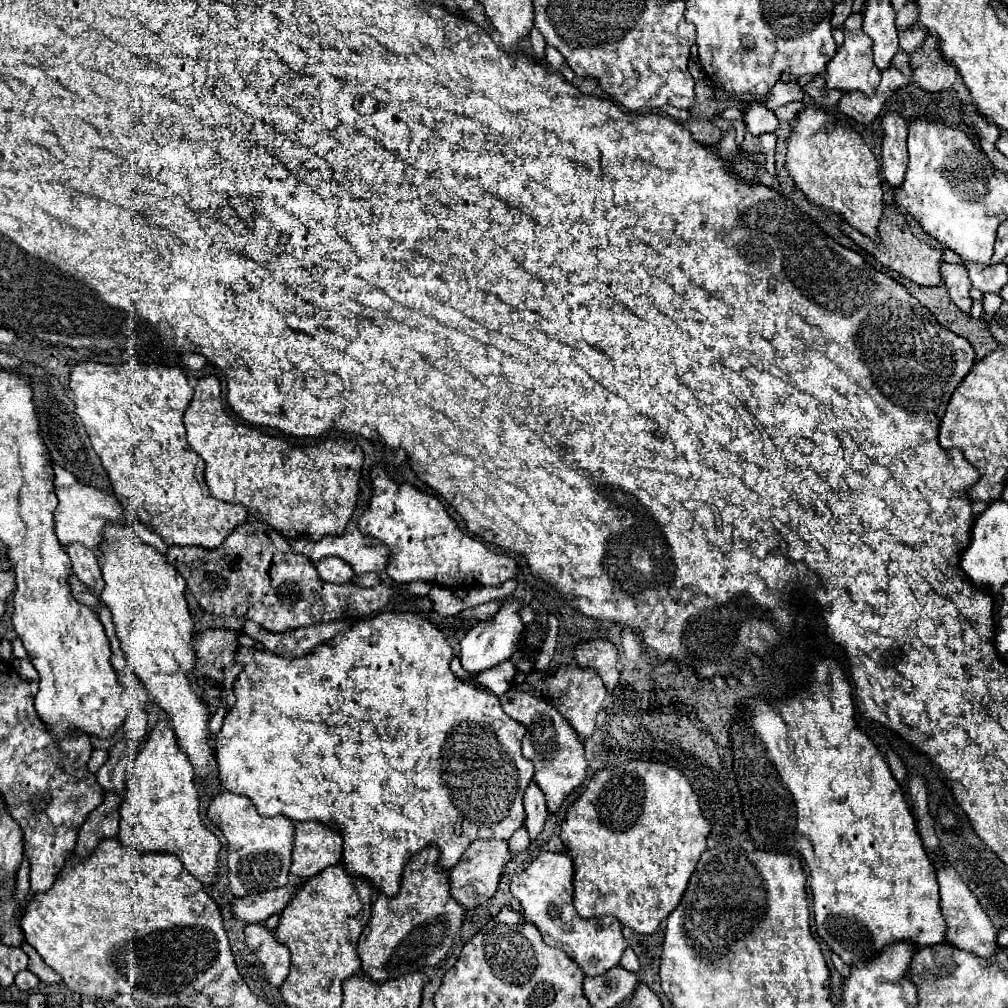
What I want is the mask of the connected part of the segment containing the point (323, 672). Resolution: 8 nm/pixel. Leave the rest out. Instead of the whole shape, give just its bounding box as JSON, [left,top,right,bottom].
[214,612,534,895]

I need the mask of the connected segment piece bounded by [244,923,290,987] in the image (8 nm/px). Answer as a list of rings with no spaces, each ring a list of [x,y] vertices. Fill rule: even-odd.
[[[252,923],[252,925],[248,925],[244,929],[244,933],[246,933],[248,947],[256,953],[256,961],[264,967],[266,981],[270,985],[274,985],[274,987],[280,987],[284,983],[284,979],[288,977],[288,973],[290,973],[290,951],[288,951],[288,947],[284,947],[282,943],[278,943],[276,937],[274,937],[276,935],[274,929],[268,929],[264,923]]]

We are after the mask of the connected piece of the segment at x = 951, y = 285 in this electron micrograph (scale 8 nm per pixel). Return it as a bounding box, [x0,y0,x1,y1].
[940,263,972,314]

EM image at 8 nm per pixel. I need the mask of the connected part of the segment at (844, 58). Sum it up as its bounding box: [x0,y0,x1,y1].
[826,13,880,95]

